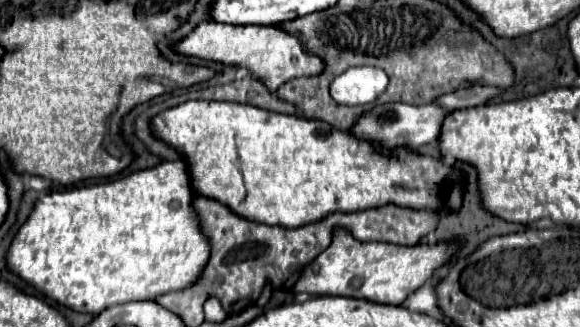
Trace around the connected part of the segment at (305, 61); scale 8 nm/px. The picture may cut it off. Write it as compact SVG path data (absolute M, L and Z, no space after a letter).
M209 21L199 25L183 41L179 41L177 51L183 55L247 67L271 91L277 91L279 85L283 85L289 79L303 75L319 75L325 69L325 61L309 53L299 35L281 31L281 27L273 25L227 25L227 23Z

